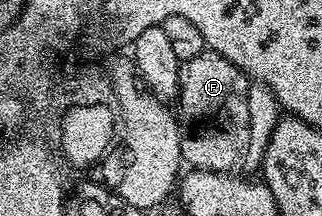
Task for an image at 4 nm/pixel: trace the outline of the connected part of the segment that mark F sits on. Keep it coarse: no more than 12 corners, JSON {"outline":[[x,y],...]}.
{"outline":[[211,50],[180,64],[183,161],[236,172],[248,87]]}

